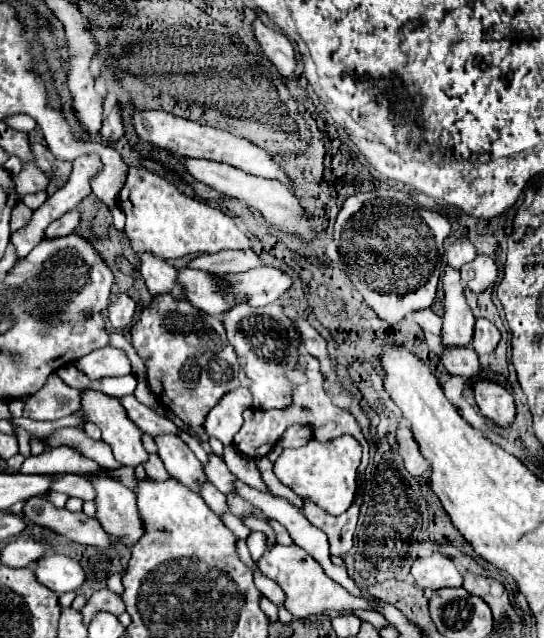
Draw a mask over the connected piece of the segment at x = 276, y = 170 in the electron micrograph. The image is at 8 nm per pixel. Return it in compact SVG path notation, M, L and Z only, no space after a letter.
M134 109L130 115L130 123L142 141L148 141L164 151L170 151L174 155L184 155L184 157L202 157L202 159L222 161L222 163L234 165L246 173L254 173L254 175L268 177L268 179L278 179L290 187L286 173L272 161L272 155L268 151L260 149L258 145L250 143L248 139L236 137L222 129L200 125L196 121L188 121L184 117L176 117L176 115L172 115L168 111L160 111L160 109Z

